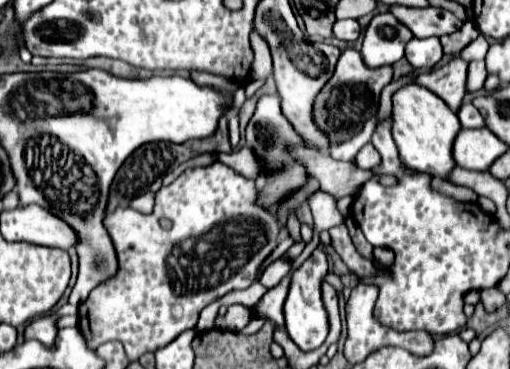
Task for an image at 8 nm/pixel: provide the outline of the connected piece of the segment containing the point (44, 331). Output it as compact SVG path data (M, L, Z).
M60 310L58 314L46 314L40 316L36 320L30 322L30 326L26 328L26 340L38 340L44 346L52 346L54 338L56 338L56 320L64 314L64 310Z

